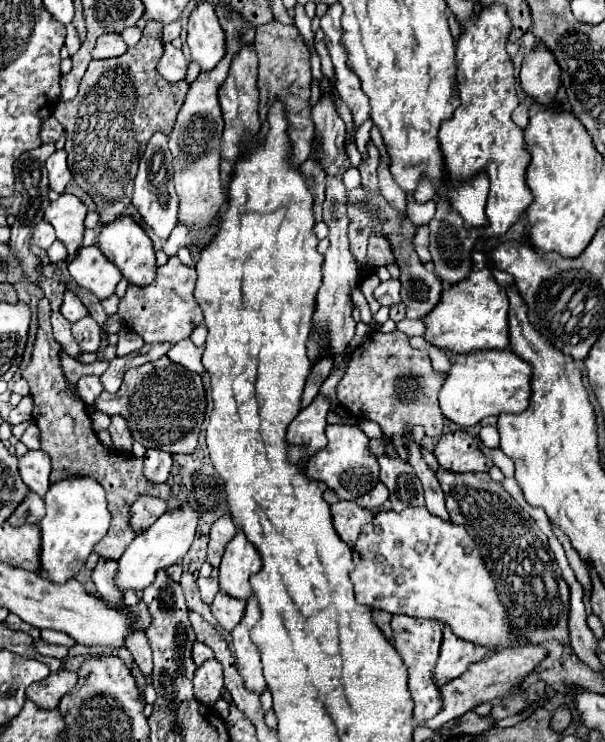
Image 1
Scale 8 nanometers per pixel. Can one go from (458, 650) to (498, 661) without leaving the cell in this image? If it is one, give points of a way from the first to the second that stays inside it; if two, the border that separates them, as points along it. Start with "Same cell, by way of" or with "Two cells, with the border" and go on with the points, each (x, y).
Two cells, with the border (439, 687), (444, 686), (453, 678), (457, 678), (457, 676), (462, 676), (463, 672), (466, 672), (471, 664), (484, 660), (495, 650)

